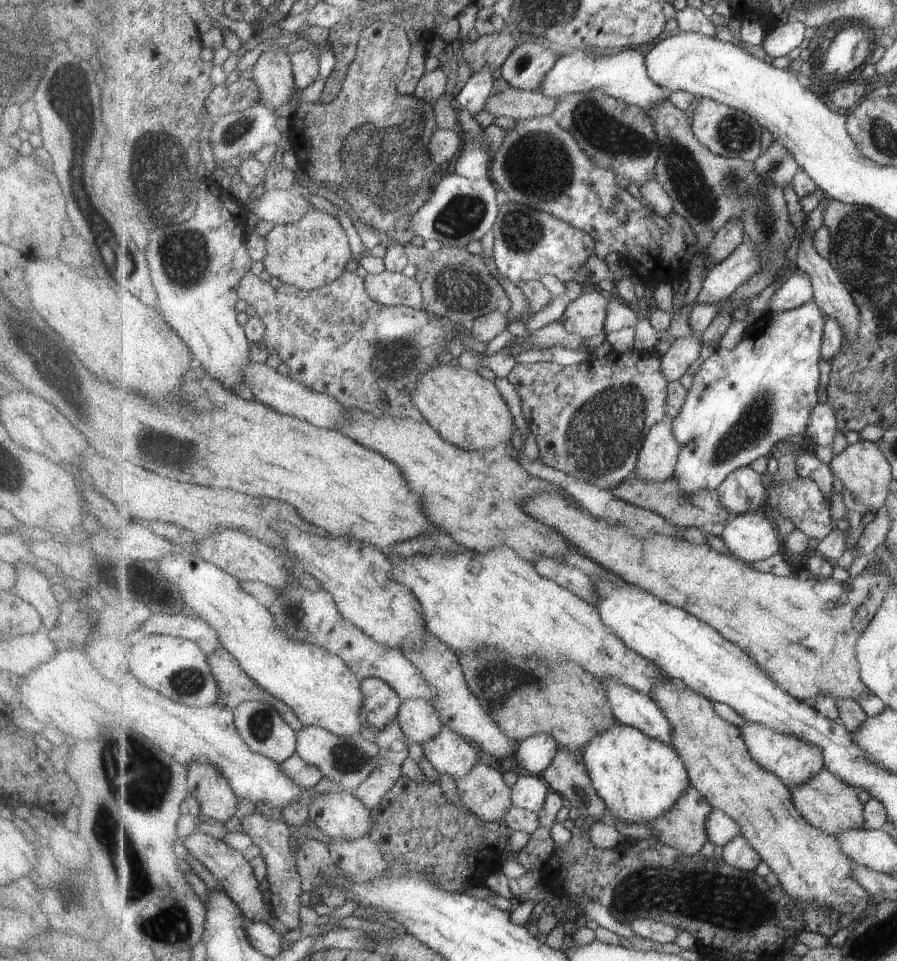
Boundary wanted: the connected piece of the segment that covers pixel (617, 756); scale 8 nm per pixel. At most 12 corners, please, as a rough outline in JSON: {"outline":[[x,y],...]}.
{"outline":[[615,721],[584,749],[616,820],[646,824],[692,785],[673,745]]}

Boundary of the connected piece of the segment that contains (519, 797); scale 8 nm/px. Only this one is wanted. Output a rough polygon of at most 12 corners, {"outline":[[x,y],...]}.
{"outline":[[521,775],[512,802],[539,813],[551,788],[542,776]]}

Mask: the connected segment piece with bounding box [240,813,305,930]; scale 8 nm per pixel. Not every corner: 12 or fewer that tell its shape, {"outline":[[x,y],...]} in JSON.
{"outline":[[263,814],[240,818],[268,865],[271,906],[289,930],[305,922],[291,830]]}

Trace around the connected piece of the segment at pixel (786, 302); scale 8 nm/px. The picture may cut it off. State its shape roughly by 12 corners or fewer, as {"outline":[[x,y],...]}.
{"outline":[[797,268],[772,292],[767,312],[781,313],[814,301],[813,280]]}

